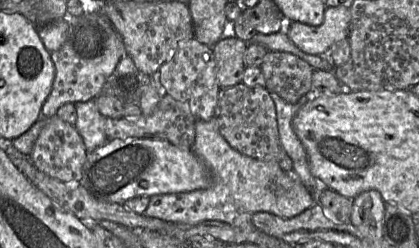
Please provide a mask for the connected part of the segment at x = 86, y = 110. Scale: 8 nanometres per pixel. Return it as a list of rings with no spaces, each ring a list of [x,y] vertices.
[[[95,100],[77,102],[74,105],[77,111],[74,127],[89,153],[108,141],[105,133],[106,117],[99,112]]]

